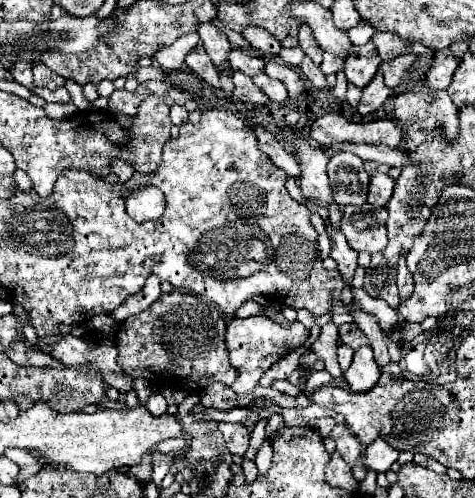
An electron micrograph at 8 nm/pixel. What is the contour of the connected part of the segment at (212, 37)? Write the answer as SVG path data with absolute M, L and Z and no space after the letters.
M201 23L199 37L215 67L225 75L233 75L233 69L227 65L227 53L231 51L231 43L227 35L221 29L217 29L213 23Z

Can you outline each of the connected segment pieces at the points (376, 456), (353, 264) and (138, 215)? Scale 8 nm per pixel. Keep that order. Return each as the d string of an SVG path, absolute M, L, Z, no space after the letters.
M377 439L365 451L365 465L369 469L375 469L377 473L387 473L391 465L397 461L397 457L399 457L397 449L387 445L383 439Z
M327 223L327 233L329 233L331 243L333 243L331 257L337 261L337 267L339 267L339 273L341 273L343 281L347 285L351 285L355 269L357 269L357 251L349 247L345 235L341 231L337 231L337 229L333 229L331 223Z
M154 186L135 189L126 199L126 211L131 219L139 223L159 219L165 211L165 197Z

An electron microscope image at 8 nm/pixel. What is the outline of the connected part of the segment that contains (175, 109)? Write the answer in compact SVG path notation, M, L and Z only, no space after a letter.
M173 105L171 107L171 121L173 121L173 125L183 125L185 121L189 121L189 113L187 113L187 109L183 107L183 105Z

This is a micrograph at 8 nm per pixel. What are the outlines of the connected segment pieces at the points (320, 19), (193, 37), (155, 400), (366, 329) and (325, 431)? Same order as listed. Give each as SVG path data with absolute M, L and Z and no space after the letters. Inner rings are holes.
M295 1L291 5L291 13L313 29L313 35L323 51L333 53L335 57L341 59L349 57L349 49L353 49L353 43L349 41L347 31L337 29L333 25L331 9L325 9L315 1L305 1L305 3Z
M187 33L185 37L179 37L171 47L161 49L159 53L155 53L155 59L159 61L159 65L167 71L175 71L183 65L185 55L199 43L197 33Z
M161 393L151 395L145 407L147 407L147 409L149 409L149 413L151 413L151 415L155 415L155 417L161 417L163 413L167 413L167 401L165 401L165 397L163 397Z
M353 301L349 303L349 313L351 313L353 321L357 323L357 327L363 329L363 333L369 337L371 349L373 349L373 353L375 353L375 359L377 359L379 367L391 363L389 353L387 353L387 345L385 345L385 339L383 339L385 333L383 333L383 329L379 327L379 321L377 321L371 313L365 313L365 311L361 311L359 307L355 307Z
M321 417L321 419L317 419L317 421L315 421L313 429L317 429L317 433L319 433L319 435L327 437L327 435L331 433L333 425L335 425L335 419L333 419L333 417Z

